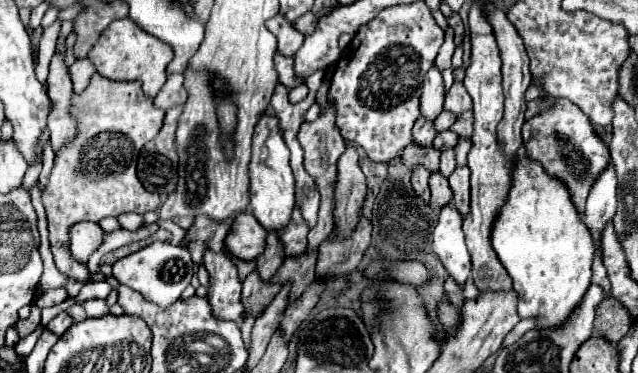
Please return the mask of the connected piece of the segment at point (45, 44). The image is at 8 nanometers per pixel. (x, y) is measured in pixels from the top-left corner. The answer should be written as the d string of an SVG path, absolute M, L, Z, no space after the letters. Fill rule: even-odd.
M56 20L53 24L43 29L39 42L38 61L35 65L35 73L41 83L47 81L49 65L54 55L60 26L61 21Z

